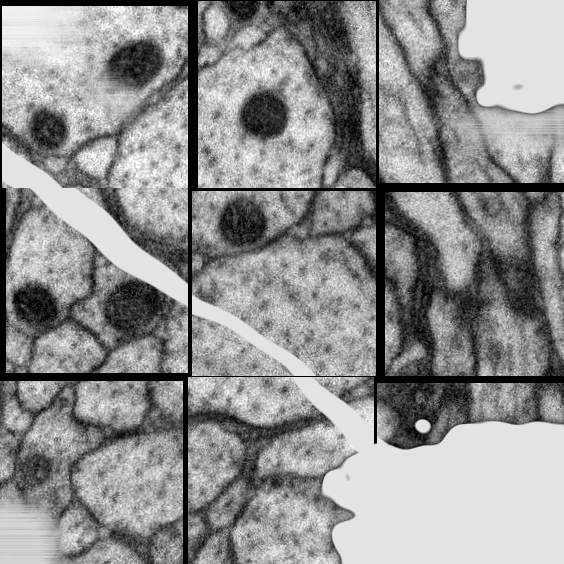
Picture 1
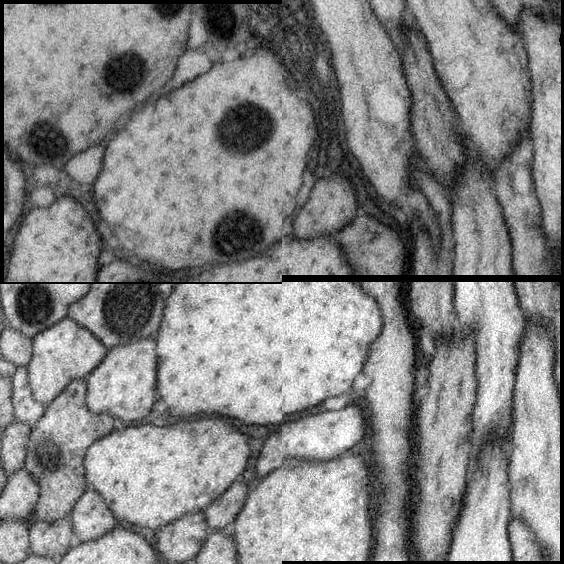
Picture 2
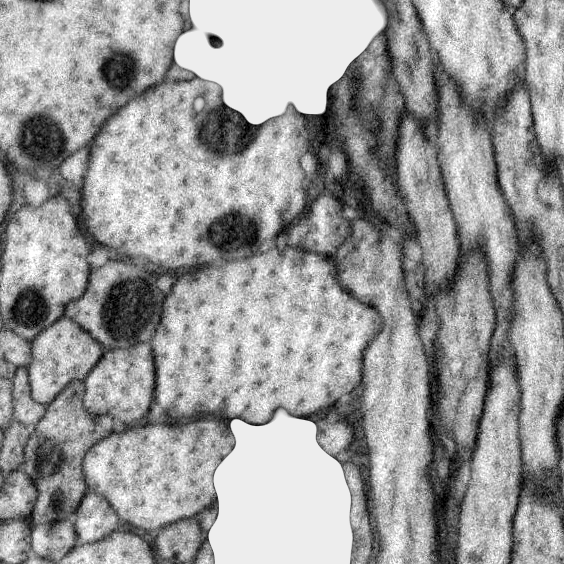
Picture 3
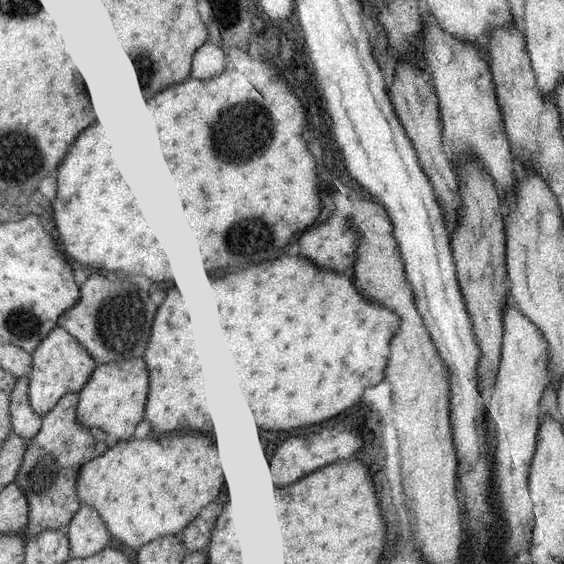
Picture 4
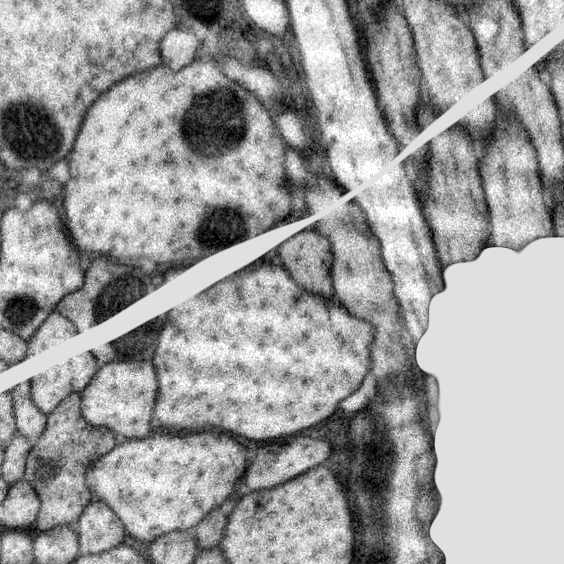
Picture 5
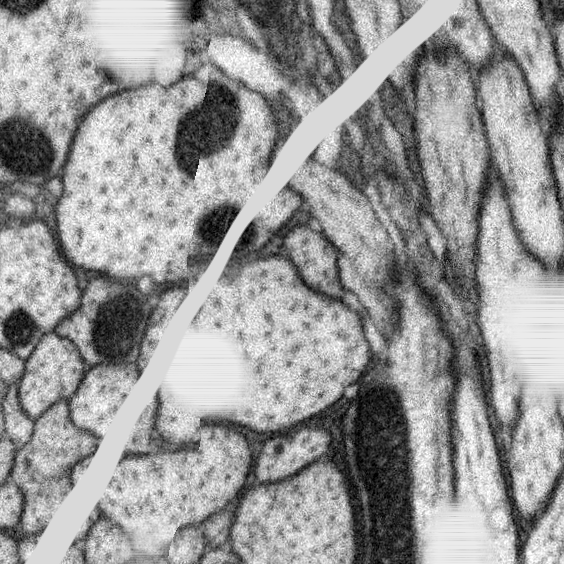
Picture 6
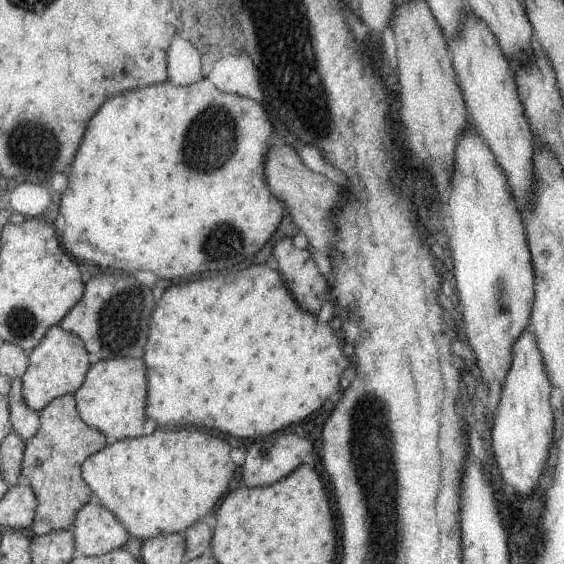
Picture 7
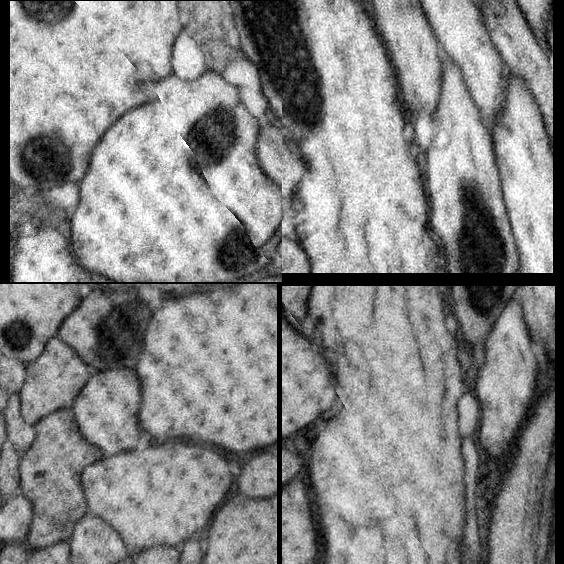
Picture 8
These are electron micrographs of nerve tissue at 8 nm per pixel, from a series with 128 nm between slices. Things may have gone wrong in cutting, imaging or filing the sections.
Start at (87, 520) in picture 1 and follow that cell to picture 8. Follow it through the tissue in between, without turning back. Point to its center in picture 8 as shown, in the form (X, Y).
(93, 545)

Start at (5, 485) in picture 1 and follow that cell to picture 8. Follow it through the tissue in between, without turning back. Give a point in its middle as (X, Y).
(10, 522)

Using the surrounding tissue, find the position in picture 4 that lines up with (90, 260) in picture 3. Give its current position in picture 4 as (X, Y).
(78, 273)

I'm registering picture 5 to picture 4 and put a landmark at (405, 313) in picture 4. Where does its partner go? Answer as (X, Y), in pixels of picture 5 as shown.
(387, 322)

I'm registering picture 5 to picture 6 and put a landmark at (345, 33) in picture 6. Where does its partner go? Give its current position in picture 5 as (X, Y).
(350, 47)

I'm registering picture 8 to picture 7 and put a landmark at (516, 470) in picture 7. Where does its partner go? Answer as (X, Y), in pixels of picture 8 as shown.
(501, 466)

